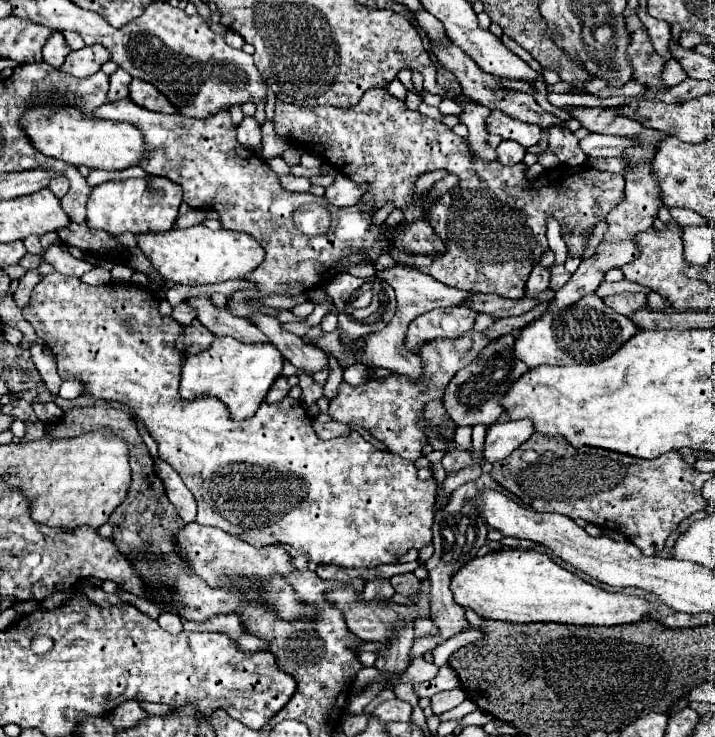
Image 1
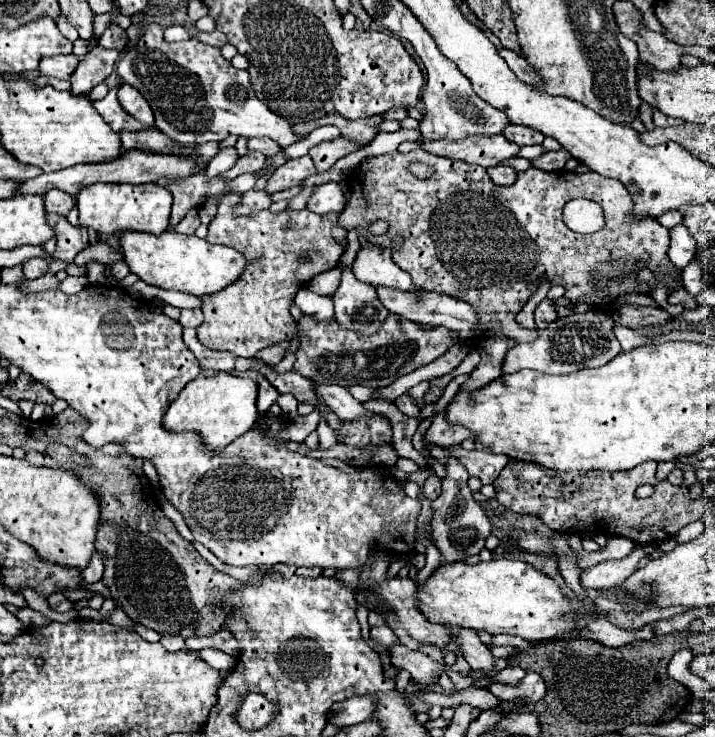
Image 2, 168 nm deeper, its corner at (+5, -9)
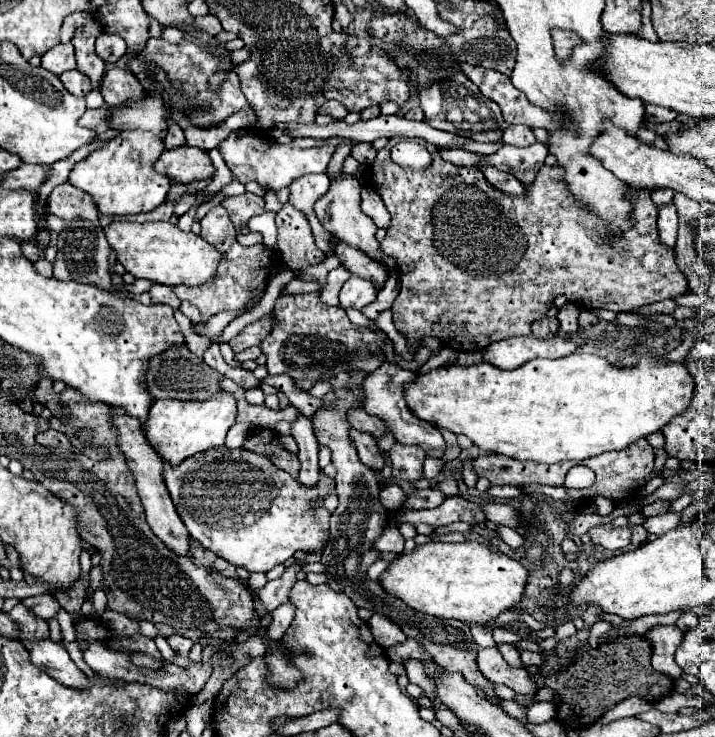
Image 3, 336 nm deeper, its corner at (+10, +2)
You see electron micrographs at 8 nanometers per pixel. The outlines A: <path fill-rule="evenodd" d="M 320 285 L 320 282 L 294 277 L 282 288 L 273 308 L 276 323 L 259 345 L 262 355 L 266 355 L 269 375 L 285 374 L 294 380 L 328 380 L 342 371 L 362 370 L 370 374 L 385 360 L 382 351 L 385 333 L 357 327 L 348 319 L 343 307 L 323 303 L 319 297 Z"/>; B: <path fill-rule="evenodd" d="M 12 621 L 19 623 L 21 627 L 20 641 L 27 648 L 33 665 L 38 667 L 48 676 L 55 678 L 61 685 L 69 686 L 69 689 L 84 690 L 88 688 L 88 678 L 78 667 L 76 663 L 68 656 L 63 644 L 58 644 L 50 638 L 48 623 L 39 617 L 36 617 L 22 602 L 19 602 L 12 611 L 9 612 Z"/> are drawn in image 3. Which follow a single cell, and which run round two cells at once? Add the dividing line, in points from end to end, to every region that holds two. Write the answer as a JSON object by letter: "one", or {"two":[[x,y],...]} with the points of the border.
{"A":{"two":[[318,291],[299,293],[281,294]]},"B":{"two":[[50,639],[36,640],[22,641]]}}

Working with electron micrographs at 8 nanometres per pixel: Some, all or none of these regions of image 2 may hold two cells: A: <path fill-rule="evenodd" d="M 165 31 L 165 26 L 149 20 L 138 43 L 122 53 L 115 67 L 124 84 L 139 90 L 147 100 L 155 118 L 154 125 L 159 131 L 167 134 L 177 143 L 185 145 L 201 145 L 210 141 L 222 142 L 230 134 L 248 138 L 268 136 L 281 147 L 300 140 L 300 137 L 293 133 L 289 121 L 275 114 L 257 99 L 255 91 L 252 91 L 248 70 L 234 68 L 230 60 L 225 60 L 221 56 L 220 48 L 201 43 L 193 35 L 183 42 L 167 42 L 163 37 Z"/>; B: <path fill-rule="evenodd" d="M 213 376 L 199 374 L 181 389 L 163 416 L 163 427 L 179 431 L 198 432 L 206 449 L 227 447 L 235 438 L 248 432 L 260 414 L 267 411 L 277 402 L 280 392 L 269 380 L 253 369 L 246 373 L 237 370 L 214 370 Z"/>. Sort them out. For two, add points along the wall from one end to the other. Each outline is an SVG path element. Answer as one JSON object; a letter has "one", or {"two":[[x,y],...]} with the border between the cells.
{"A":"one","B":{"two":[[232,373],[250,377],[256,382],[258,386],[256,408],[260,413]]}}

